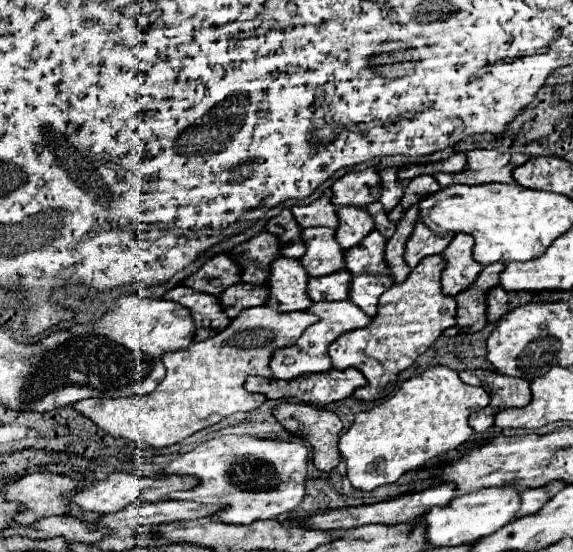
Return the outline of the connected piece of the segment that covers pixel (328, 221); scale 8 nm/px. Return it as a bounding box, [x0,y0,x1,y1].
[292,193,336,229]

